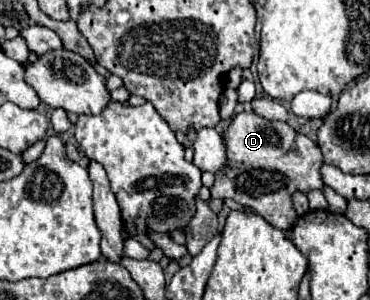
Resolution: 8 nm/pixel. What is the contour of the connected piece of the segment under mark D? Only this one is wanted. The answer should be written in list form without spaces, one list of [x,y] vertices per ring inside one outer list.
[[[243,111],[233,117],[225,133],[225,145],[229,163],[215,173],[215,185],[211,187],[213,199],[233,199],[247,205],[277,229],[289,229],[295,223],[291,201],[295,191],[309,193],[313,189],[323,191],[325,187],[321,177],[323,153],[319,145],[283,121],[269,121],[257,113]]]

